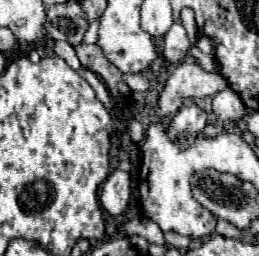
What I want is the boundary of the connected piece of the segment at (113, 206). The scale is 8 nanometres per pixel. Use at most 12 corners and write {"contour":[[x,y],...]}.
{"contour":[[112,171],[100,187],[100,203],[122,215],[130,201],[130,175]]}

